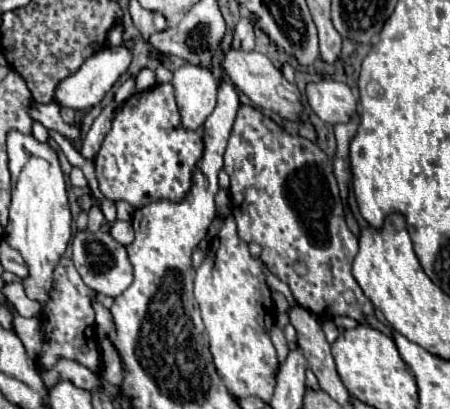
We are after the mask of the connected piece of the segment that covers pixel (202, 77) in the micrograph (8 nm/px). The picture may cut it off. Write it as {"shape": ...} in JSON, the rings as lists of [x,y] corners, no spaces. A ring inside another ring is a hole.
{"shape":[[[183,64],[175,70],[173,88],[185,128],[199,128],[217,104],[217,78],[205,66]]]}

